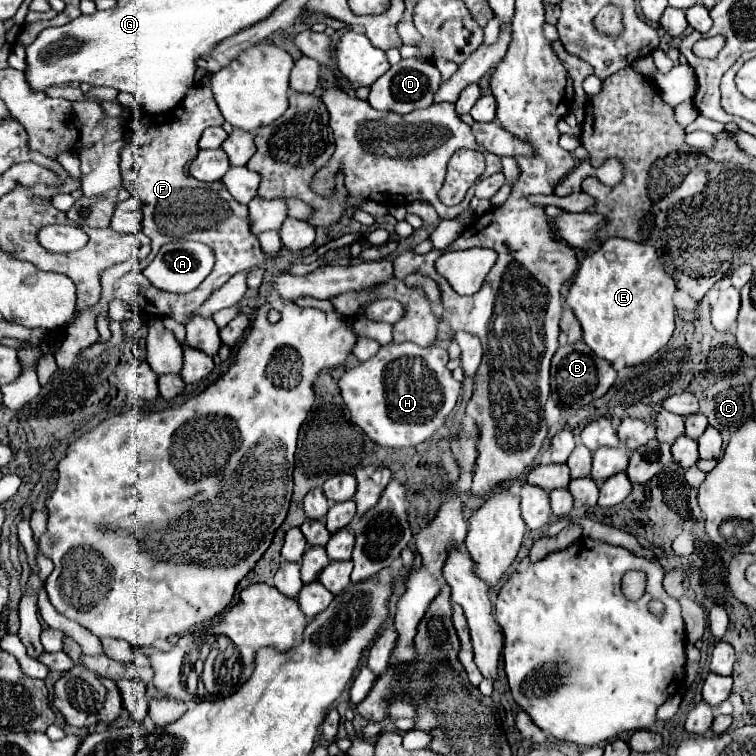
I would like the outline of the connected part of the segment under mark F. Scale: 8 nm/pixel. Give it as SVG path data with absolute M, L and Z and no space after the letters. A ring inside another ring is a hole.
M195 86L185 100L171 112L145 114L129 122L127 144L121 156L121 176L125 188L141 202L143 208L143 232L151 238L151 254L141 260L129 274L119 278L115 296L133 310L147 316L169 316L177 322L187 322L189 316L233 274L253 268L265 262L259 240L251 234L247 206L239 204L221 182L199 182L189 174L189 164L199 152L199 138L205 128L223 124L223 116L215 104L211 86ZM171 240L197 240L207 244L215 254L215 268L203 280L199 288L189 294L167 294L157 290L145 276L143 270L155 258L159 248Z

